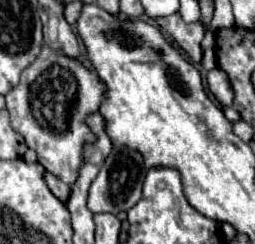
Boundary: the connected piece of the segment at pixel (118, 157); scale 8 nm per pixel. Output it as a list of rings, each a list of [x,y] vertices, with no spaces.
[[[113,148],[89,188],[89,202],[87,202],[89,210],[91,212],[111,212],[111,214],[119,214],[121,210],[129,210],[141,198],[141,186],[143,186],[145,174],[147,174],[147,168],[145,168],[141,154],[137,150]]]

